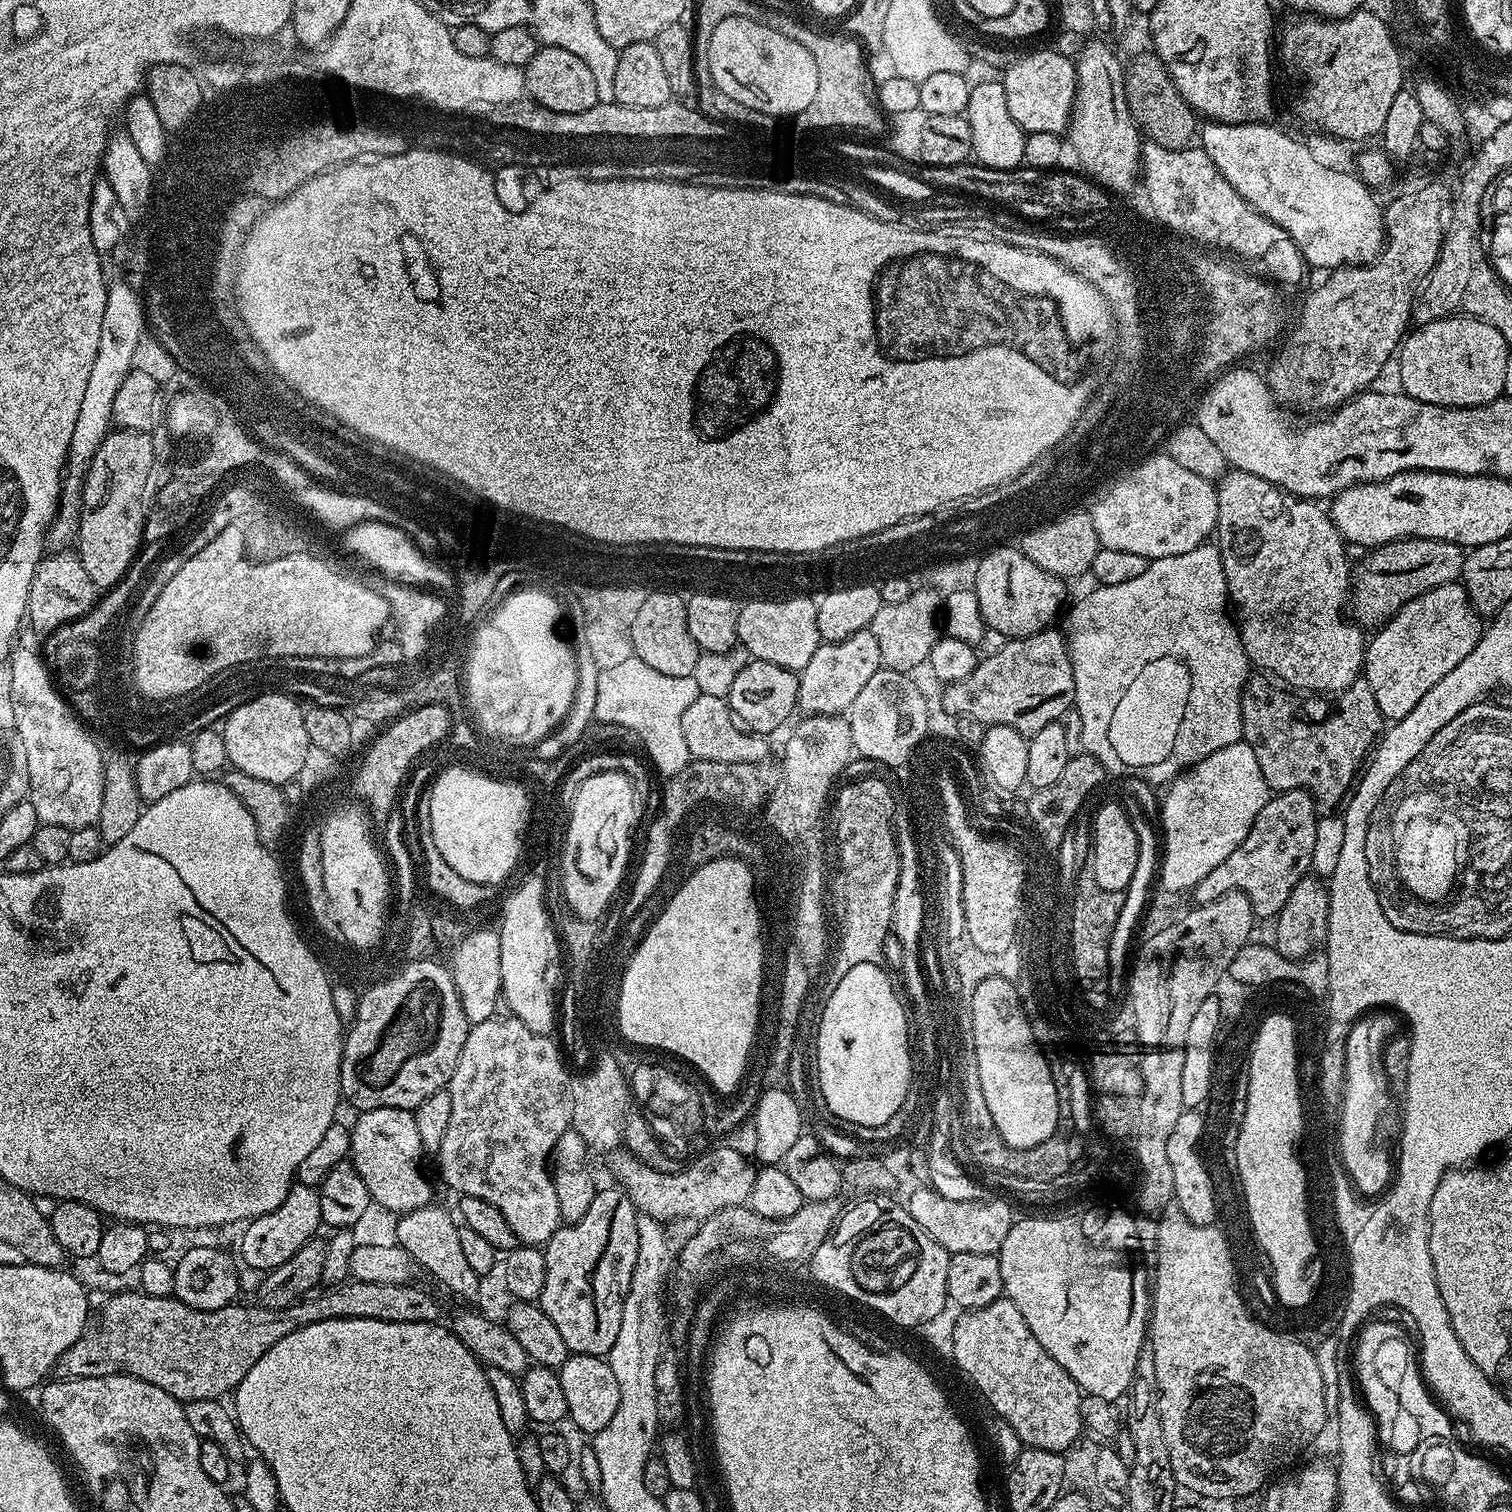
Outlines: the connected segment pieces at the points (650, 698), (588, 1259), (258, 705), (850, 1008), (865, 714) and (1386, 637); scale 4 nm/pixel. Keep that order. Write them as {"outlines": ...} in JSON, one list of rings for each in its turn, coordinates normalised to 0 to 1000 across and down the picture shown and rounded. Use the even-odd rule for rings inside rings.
{"outlines":[[[[417,435],[409,440],[401,440],[395,448],[394,470],[399,479],[416,481],[425,491],[428,498],[431,495],[454,495],[452,487],[454,468],[463,460],[462,451],[457,447],[446,448]]],[[[410,784],[406,786],[397,785],[394,789],[393,795],[390,795],[390,800],[385,803],[385,806],[374,809],[368,812],[367,816],[359,823],[361,835],[360,851],[356,859],[356,865],[369,877],[372,886],[374,888],[376,895],[382,897],[401,897],[405,892],[406,885],[409,885],[409,877],[411,877],[411,864],[414,861],[414,856],[417,853],[417,839],[413,835],[410,837],[409,844],[403,845],[403,861],[393,861],[390,857],[393,833],[396,832],[403,811],[403,804],[406,796],[410,796],[413,788]]],[[[175,458],[162,466],[157,466],[154,471],[150,472],[151,477],[147,479],[151,505],[160,512],[165,512],[165,515],[173,515],[173,517],[179,517],[190,520],[196,515],[198,510],[202,510],[204,505],[204,491],[200,477],[202,469],[198,467],[198,462],[189,460],[187,458]]],[[[570,636],[560,642],[549,663],[544,667],[541,679],[540,699],[541,716],[550,735],[562,738],[563,743],[583,744],[598,726],[601,670],[593,659],[590,648],[581,637]]],[[[583,441],[578,448],[570,454],[567,462],[565,462],[560,476],[562,480],[564,495],[569,501],[573,502],[579,500],[583,503],[595,503],[601,499],[601,495],[608,489],[608,485],[612,483],[611,473],[615,471],[615,466],[603,448],[597,444]]],[[[966,385],[951,388],[925,403],[908,420],[911,421],[904,424],[902,429],[901,448],[906,451],[906,456],[909,456],[909,462],[916,477],[930,475],[940,464],[941,460],[948,456],[975,430],[979,417],[980,408],[974,401],[971,392]]]]}

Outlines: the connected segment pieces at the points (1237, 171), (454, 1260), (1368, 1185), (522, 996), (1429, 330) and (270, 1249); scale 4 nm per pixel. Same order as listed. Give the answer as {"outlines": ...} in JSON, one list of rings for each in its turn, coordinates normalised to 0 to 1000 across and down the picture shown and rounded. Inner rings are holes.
{"outlines":[[[[798,80],[794,83],[792,94],[816,126],[836,144],[840,144],[853,155],[864,175],[878,177],[878,179],[901,176],[911,171],[915,166],[917,160],[915,137],[910,134],[907,124],[899,116],[881,111],[870,105],[870,102],[862,95],[849,89],[843,84],[843,82],[811,82]]],[[[288,796],[268,802],[262,808],[262,822],[269,827],[276,837],[278,836],[288,847],[292,847],[302,857],[310,861],[314,860],[317,853],[317,843],[311,838],[311,834],[306,827],[306,819],[302,808],[294,799],[288,799]]],[[[907,668],[900,672],[894,679],[890,692],[890,718],[888,729],[885,733],[886,746],[884,758],[888,771],[899,790],[911,792],[920,782],[922,776],[922,765],[919,757],[922,750],[917,734],[919,728],[918,712],[915,705],[915,692],[924,680],[924,673],[918,668]]],[[[342,584],[339,591],[333,595],[333,606],[331,608],[331,628],[332,628],[332,649],[331,655],[335,669],[342,672],[353,684],[363,685],[369,677],[369,664],[365,662],[362,654],[362,640],[368,632],[369,616],[362,603],[361,594],[357,591],[357,585]]],[[[957,209],[936,218],[929,222],[925,231],[925,256],[931,262],[957,270],[974,270],[995,262],[999,226],[993,224],[988,216],[972,209]]],[[[198,782],[194,782],[193,786],[187,792],[187,798],[184,800],[179,800],[179,803],[173,803],[169,807],[163,808],[161,815],[159,817],[159,828],[157,831],[164,838],[174,843],[180,839],[187,837],[189,832],[197,829],[202,821],[205,821],[213,812],[213,798],[212,789]]]]}

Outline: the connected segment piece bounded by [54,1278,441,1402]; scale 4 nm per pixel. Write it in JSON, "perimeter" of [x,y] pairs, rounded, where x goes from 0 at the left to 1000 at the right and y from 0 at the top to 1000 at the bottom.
{"perimeter":[[[232,845],[226,849],[218,849],[214,851],[208,858],[201,859],[188,865],[173,865],[159,861],[154,861],[147,864],[147,866],[128,866],[114,857],[97,857],[95,854],[81,854],[71,859],[59,871],[55,882],[52,887],[41,896],[36,903],[39,912],[71,911],[85,909],[92,911],[94,914],[99,914],[104,917],[104,919],[110,919],[110,922],[116,926],[140,925],[146,926],[151,921],[155,921],[160,911],[165,909],[165,903],[181,890],[181,888],[187,888],[189,882],[194,882],[194,880],[200,880],[200,877],[205,877],[208,874],[226,873],[226,872],[247,872],[250,874],[284,874],[289,875],[291,871],[291,862],[286,860],[286,857],[274,849],[261,849],[261,848],[239,848]]]}

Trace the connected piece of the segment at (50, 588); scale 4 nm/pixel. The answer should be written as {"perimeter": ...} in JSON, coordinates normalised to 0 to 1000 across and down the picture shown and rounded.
{"perimeter":[[[37,364],[35,368],[30,367],[24,374],[24,379],[20,385],[19,391],[19,404],[21,417],[32,419],[38,417],[42,413],[58,406],[63,399],[65,390],[60,385],[60,380],[57,380],[57,374],[54,374],[52,367],[50,364]]]}

